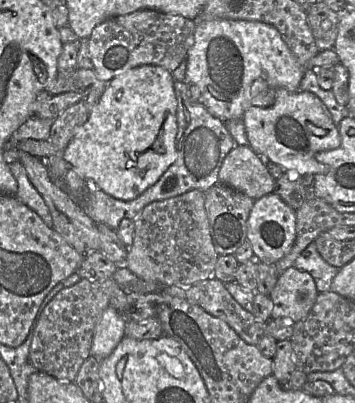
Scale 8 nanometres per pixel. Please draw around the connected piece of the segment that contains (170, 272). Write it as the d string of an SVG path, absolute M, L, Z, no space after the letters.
M193 189L175 197L153 201L132 220L135 224L134 238L128 248L125 266L139 279L163 285L191 285L213 277L219 254L212 241L205 192Z

